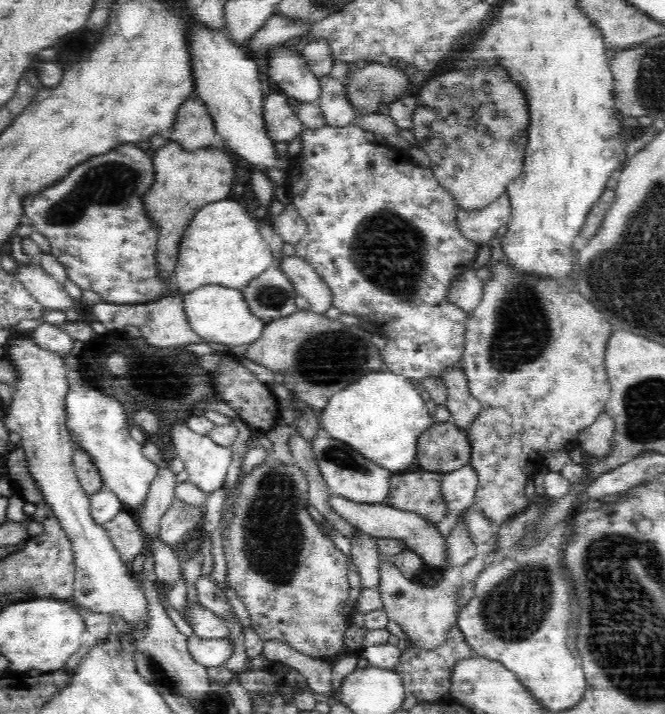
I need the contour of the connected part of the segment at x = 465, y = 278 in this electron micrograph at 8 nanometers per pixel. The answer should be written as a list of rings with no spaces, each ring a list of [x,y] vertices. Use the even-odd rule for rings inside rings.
[[[474,270],[466,271],[454,279],[448,287],[447,300],[464,312],[470,312],[481,299],[483,282],[476,276]]]

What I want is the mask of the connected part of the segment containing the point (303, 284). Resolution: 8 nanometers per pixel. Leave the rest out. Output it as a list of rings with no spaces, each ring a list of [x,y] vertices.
[[[285,256],[278,267],[288,275],[296,294],[309,302],[309,310],[325,313],[332,306],[332,289],[322,281],[316,269],[296,256]]]

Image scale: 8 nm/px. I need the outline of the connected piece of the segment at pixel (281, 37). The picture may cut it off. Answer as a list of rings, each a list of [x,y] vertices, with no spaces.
[[[272,15],[254,34],[254,38],[245,45],[248,53],[255,52],[260,48],[271,48],[272,46],[286,42],[295,36],[301,37],[310,30],[310,23],[302,23],[296,19],[282,17],[282,15]]]

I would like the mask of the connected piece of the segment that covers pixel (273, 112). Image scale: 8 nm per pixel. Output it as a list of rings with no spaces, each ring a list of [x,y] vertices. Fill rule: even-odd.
[[[282,90],[271,91],[263,102],[263,117],[272,142],[291,142],[305,129],[299,118],[292,116]]]

